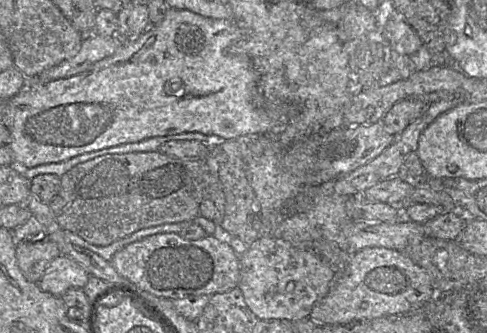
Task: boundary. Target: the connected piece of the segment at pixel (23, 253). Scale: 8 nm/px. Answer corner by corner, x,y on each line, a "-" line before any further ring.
49,239
41,242
16,242
16,259
25,278
38,283
49,263
62,255

